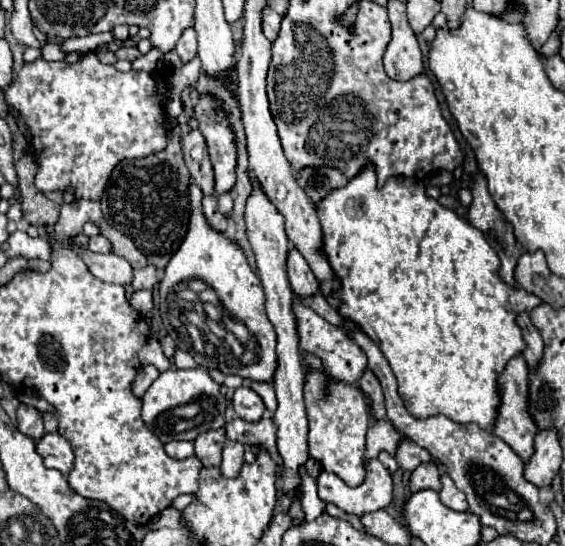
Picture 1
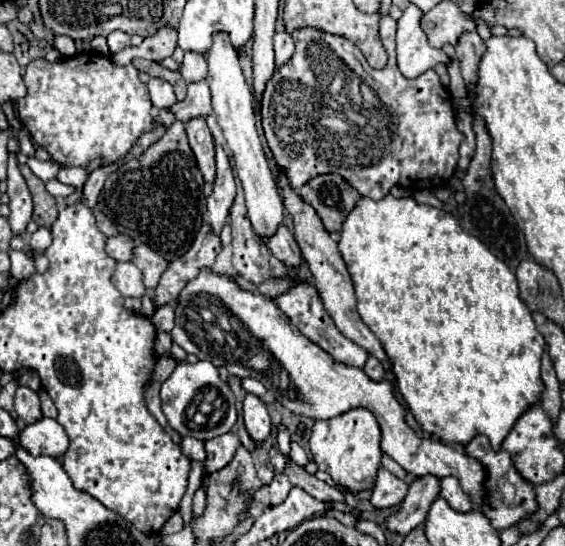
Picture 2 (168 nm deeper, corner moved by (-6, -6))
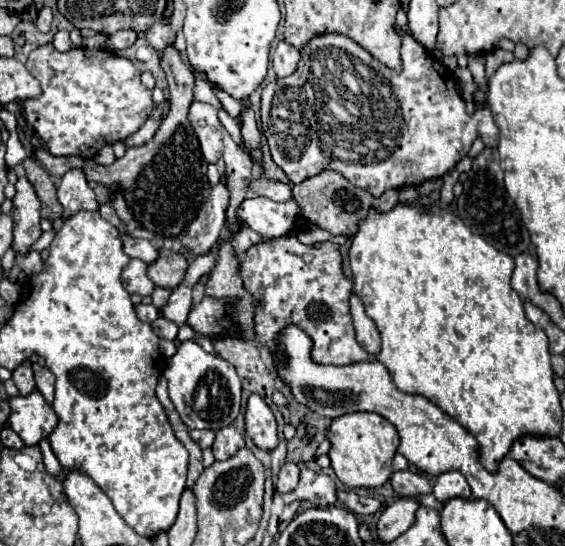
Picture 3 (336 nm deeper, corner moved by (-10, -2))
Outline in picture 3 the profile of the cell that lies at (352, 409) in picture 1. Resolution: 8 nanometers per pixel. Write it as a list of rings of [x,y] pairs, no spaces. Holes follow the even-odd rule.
[[[354,412],[334,418],[328,426],[326,438],[332,448],[328,452],[336,476],[348,488],[380,488],[392,474],[392,458],[398,448],[396,428],[376,412]]]

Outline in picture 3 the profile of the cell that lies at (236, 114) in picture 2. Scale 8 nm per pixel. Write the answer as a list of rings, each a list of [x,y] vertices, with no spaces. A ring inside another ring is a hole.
[[[248,100],[242,102],[242,112],[240,112],[240,132],[242,132],[242,148],[250,154],[252,162],[256,166],[262,166],[262,150],[260,150],[260,130],[254,118],[254,110],[250,108]]]

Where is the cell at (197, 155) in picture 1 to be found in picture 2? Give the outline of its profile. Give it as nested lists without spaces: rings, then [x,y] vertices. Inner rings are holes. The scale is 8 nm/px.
[[[192,118],[186,124],[186,134],[190,140],[190,148],[196,156],[198,168],[206,182],[214,182],[216,176],[216,164],[214,164],[214,140],[210,134],[210,128],[204,118]]]

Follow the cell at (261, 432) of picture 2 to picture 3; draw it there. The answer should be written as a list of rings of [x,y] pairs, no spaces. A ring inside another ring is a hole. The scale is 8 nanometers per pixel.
[[[252,394],[248,398],[246,406],[246,434],[254,440],[254,444],[262,450],[274,450],[278,446],[278,436],[276,436],[276,418],[268,404]]]

